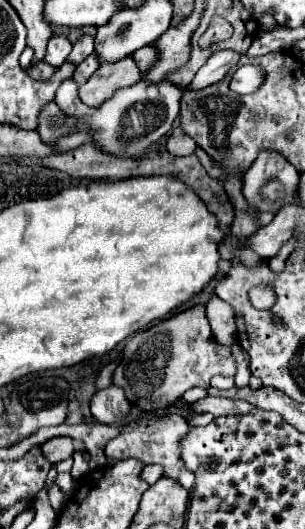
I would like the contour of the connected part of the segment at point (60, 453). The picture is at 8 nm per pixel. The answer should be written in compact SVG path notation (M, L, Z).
M60 436L60 438L52 438L42 446L42 454L52 462L62 462L66 458L70 458L74 454L74 442L68 436Z

